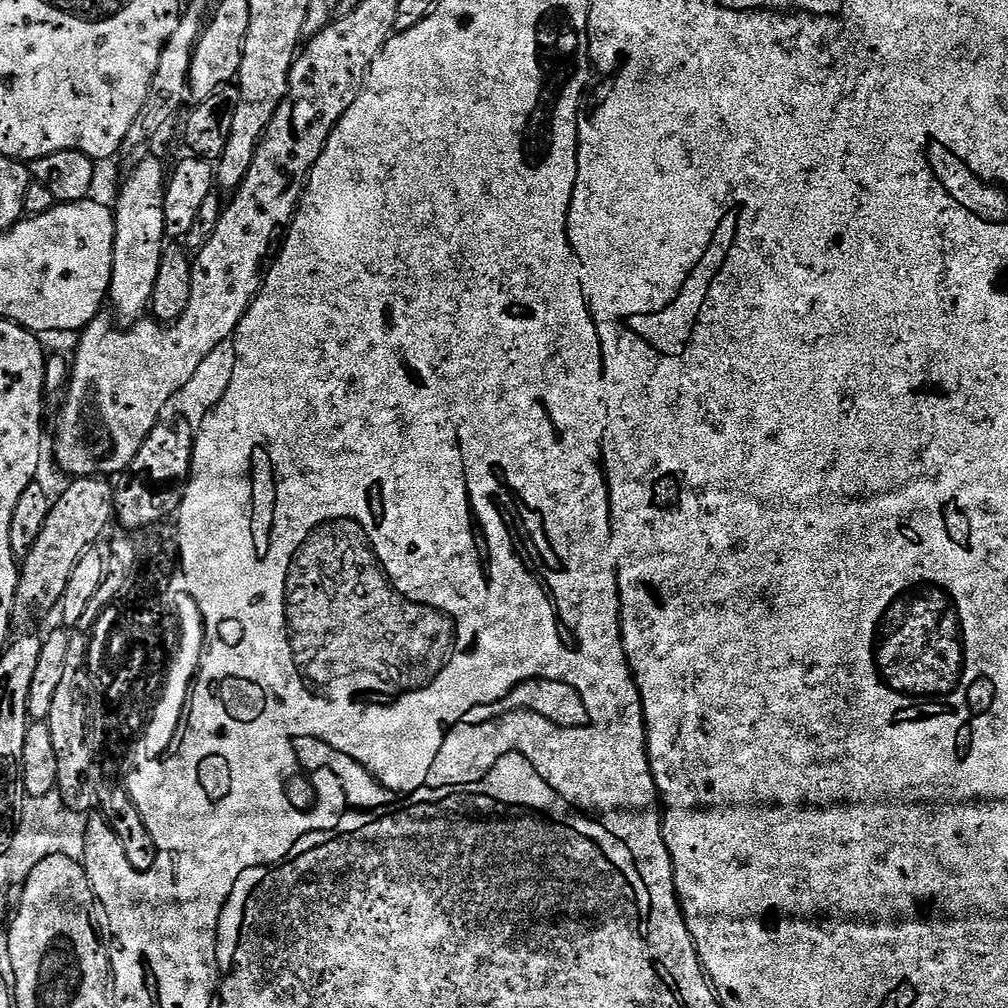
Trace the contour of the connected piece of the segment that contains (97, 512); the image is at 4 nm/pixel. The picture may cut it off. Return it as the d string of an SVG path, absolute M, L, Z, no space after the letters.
M81 476L71 481L72 485L52 500L52 509L46 518L46 524L42 526L42 534L38 534L38 542L34 542L34 550L23 557L20 564L20 581L16 591L16 608L24 612L48 612L59 605L60 600L64 597L66 582L70 582L70 574L74 574L74 566L82 558L82 554L93 547L92 544L104 531L111 525L114 520L116 511L116 489L113 481L108 478L98 476Z

